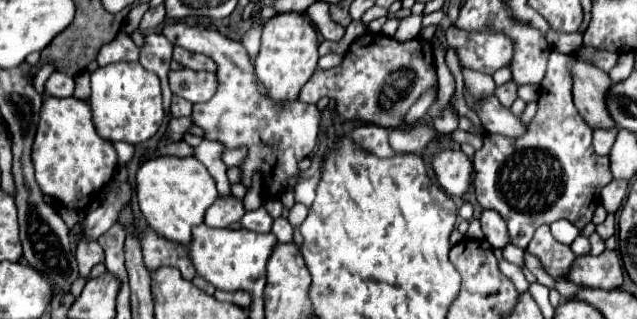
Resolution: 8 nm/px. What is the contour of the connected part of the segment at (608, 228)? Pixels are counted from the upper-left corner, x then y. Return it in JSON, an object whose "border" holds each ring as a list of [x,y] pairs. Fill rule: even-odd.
{"border":[[[609,213],[607,219],[605,219],[601,225],[597,225],[597,233],[599,233],[603,239],[609,239],[609,237],[615,233],[615,215],[613,215],[613,213]]]}

